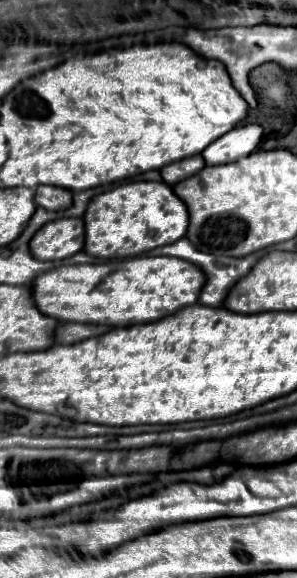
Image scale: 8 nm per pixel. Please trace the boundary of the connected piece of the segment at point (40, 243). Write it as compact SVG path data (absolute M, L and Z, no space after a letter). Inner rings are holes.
M57 218L47 222L29 242L39 260L65 260L83 250L83 218Z

